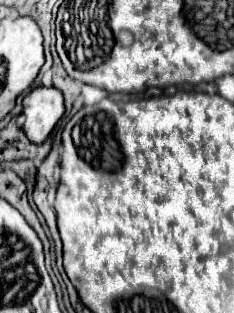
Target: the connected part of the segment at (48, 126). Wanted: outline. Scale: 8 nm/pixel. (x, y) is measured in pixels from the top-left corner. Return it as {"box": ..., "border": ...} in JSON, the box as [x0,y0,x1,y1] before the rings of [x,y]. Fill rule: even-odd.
{"box":[23,87,63,143],"border":[[[35,87],[23,99],[23,131],[33,143],[43,143],[63,117],[63,93],[55,87]]]}

